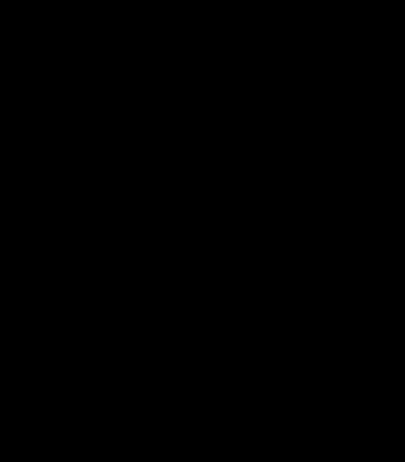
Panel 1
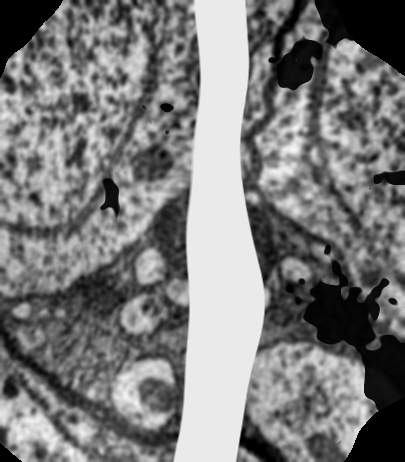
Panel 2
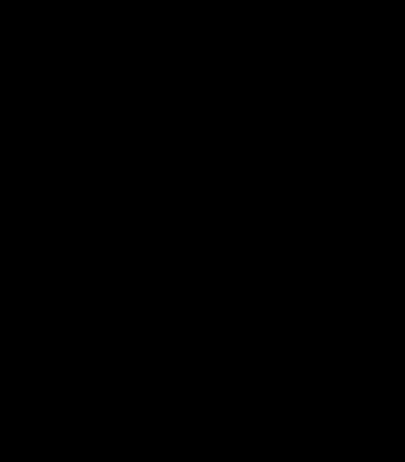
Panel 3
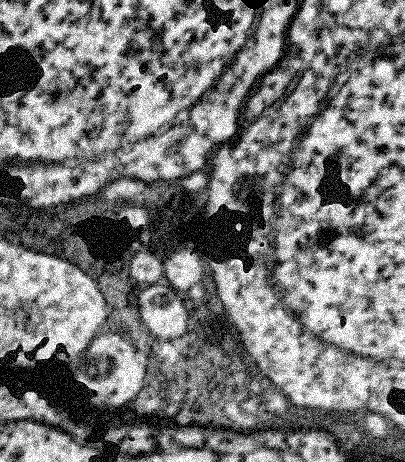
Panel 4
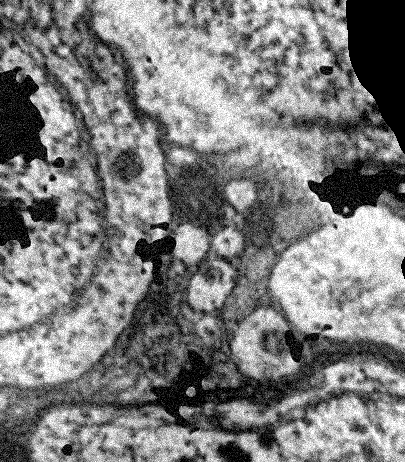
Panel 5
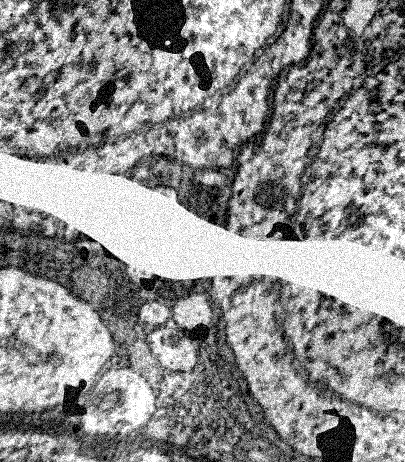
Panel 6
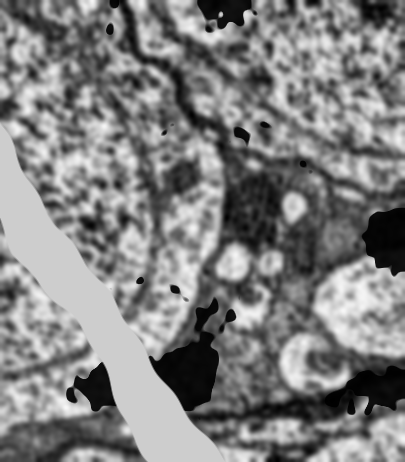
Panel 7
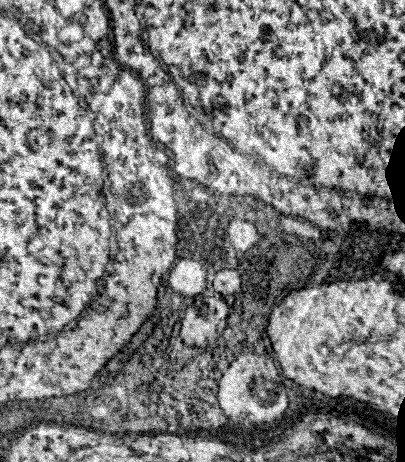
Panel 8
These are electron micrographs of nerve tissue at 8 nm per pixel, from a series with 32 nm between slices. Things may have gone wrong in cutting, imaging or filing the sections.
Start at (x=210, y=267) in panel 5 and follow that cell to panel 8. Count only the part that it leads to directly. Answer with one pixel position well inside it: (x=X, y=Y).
(x=207, y=318)

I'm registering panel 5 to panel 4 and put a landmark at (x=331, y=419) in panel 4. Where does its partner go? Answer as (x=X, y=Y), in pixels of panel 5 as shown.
(x=43, y=393)

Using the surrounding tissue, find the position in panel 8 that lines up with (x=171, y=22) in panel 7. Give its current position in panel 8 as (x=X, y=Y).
(x=149, y=33)

